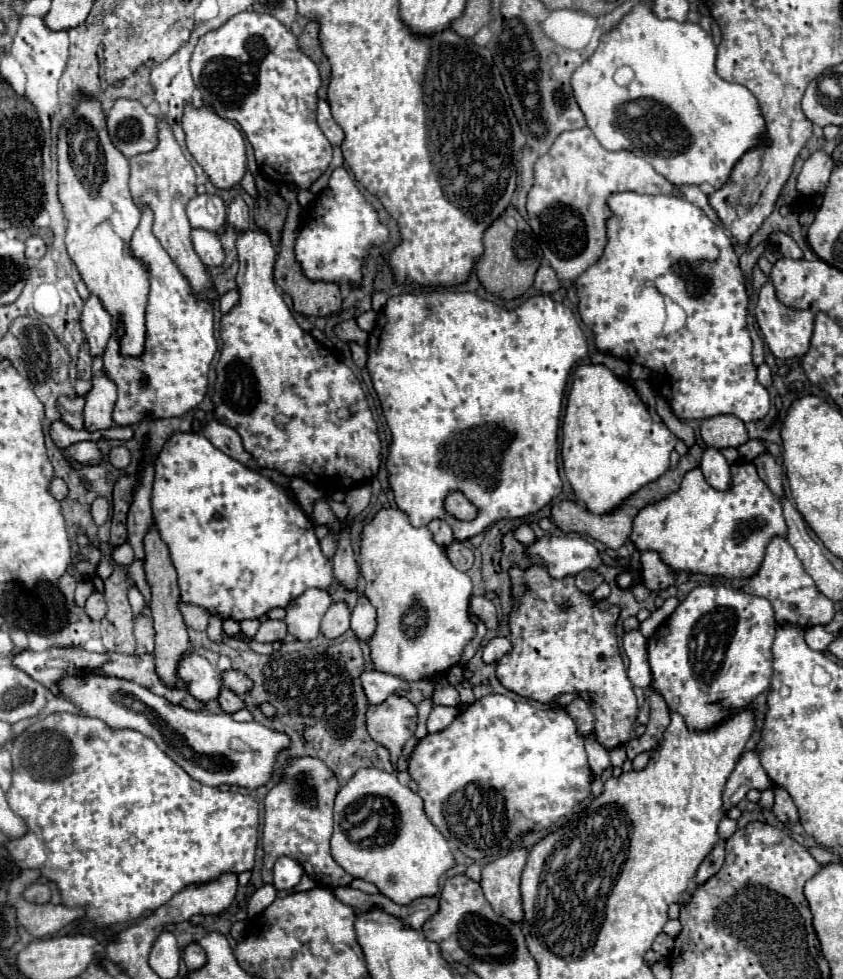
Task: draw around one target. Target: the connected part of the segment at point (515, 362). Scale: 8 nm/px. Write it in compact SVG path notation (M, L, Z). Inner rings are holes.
M443 291L443 293L421 293L421 295L403 293L403 295L389 297L385 307L379 311L375 329L369 333L369 365L367 367L369 367L373 387L379 395L383 415L391 429L391 445L389 445L389 455L387 455L389 485L395 493L397 507L409 517L409 523L413 527L423 527L433 519L445 519L445 523L453 529L455 539L465 541L485 531L491 523L499 519L525 517L525 515L537 513L547 503L551 503L561 493L561 479L559 479L557 467L558 431L561 405L563 405L561 401L563 401L563 393L565 393L571 367L585 355L587 355L587 339L577 323L577 317L573 315L571 309L567 309L563 303L553 301L549 295L529 297L523 305L519 305L513 311L499 307L491 301L485 301L477 297L475 293L467 293L467 291ZM453 491L461 491L477 507L477 517L473 521L451 519L451 515L445 511L445 497Z

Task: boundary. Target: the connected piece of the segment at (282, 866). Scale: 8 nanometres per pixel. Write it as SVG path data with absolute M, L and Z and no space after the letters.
M281 857L273 867L273 885L275 889L293 889L299 885L301 875L303 875L303 869L297 861L289 857Z

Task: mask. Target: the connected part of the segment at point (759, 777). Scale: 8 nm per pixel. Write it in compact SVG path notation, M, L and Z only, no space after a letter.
M747 751L737 767L733 769L733 773L729 775L727 783L725 783L725 789L723 789L723 811L729 811L731 807L735 807L741 799L745 799L747 791L749 789L757 789L757 791L763 791L763 789L769 789L773 787L765 769L761 767L761 761L759 761L759 755L755 751Z

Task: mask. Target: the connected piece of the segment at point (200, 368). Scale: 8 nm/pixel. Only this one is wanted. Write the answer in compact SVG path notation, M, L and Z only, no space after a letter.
M143 209L141 223L131 239L133 255L137 255L137 259L141 259L149 267L151 275L145 353L141 355L141 359L129 359L119 353L121 327L117 327L103 353L105 373L117 383L119 389L119 397L113 409L113 421L123 427L143 421L145 413L151 413L151 417L155 419L163 419L177 417L195 409L207 395L207 375L217 353L213 331L213 303L209 299L197 299L189 281L171 261L157 237L151 233L151 225L153 213L149 209Z

